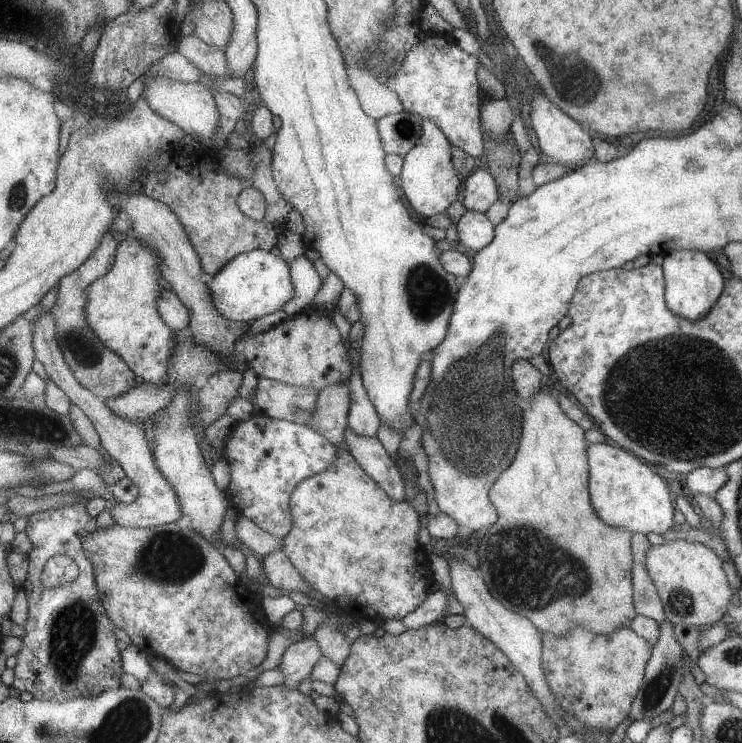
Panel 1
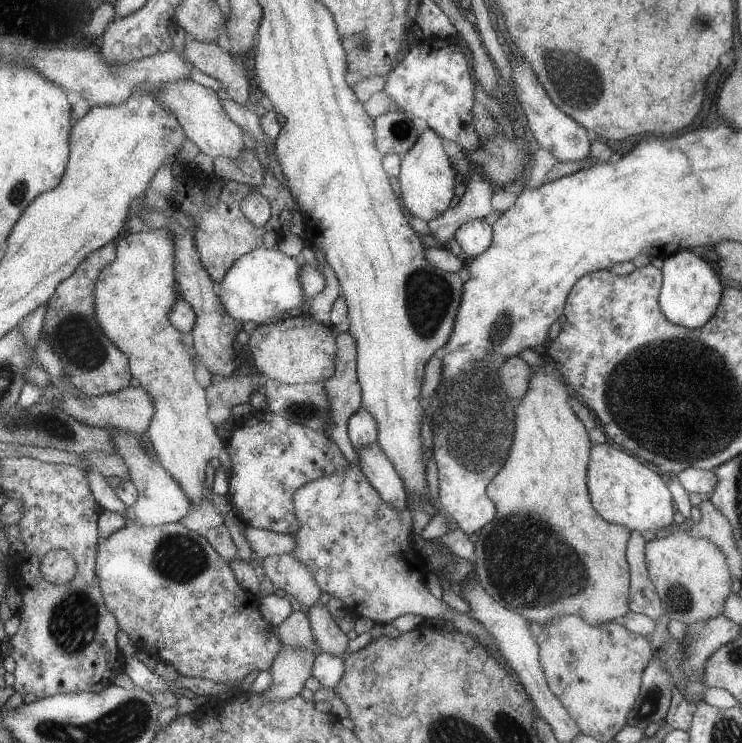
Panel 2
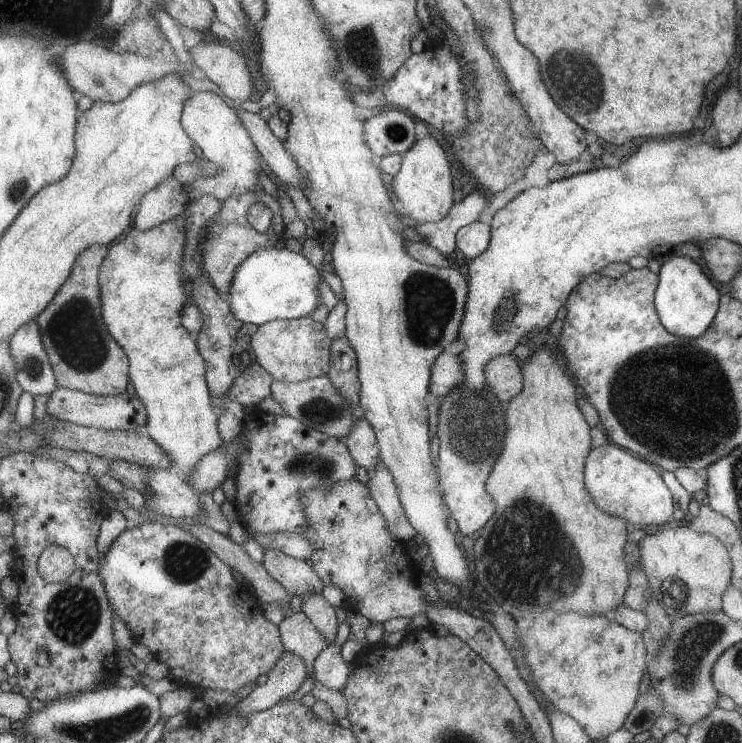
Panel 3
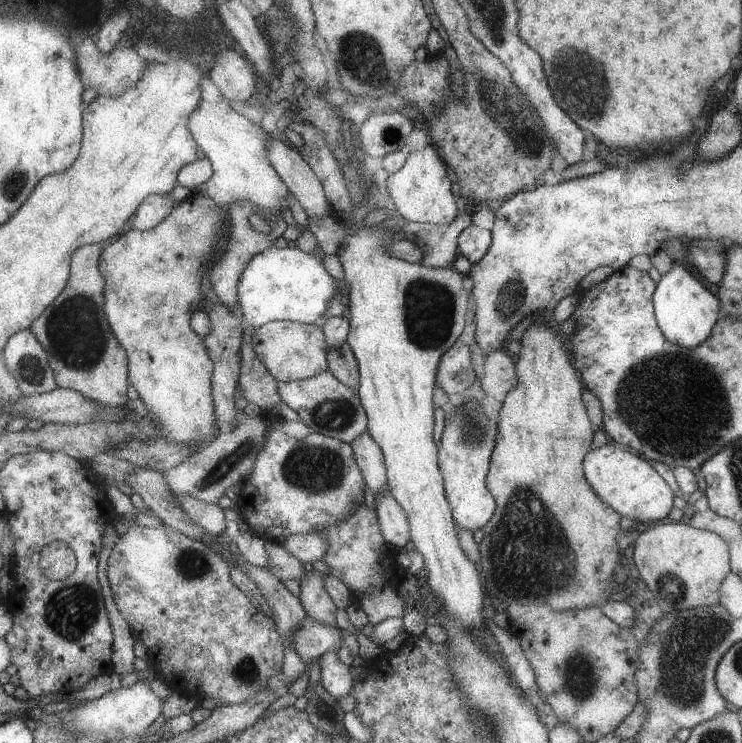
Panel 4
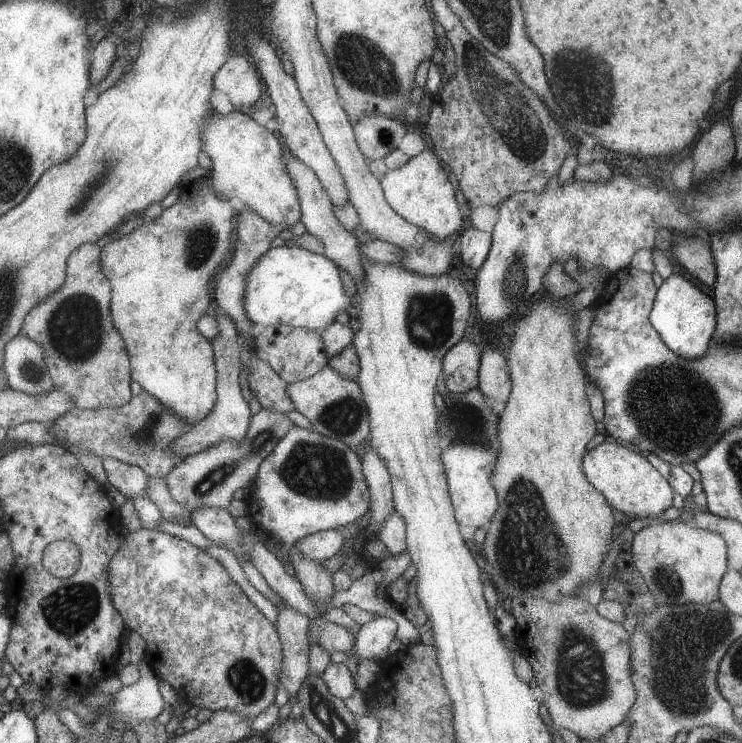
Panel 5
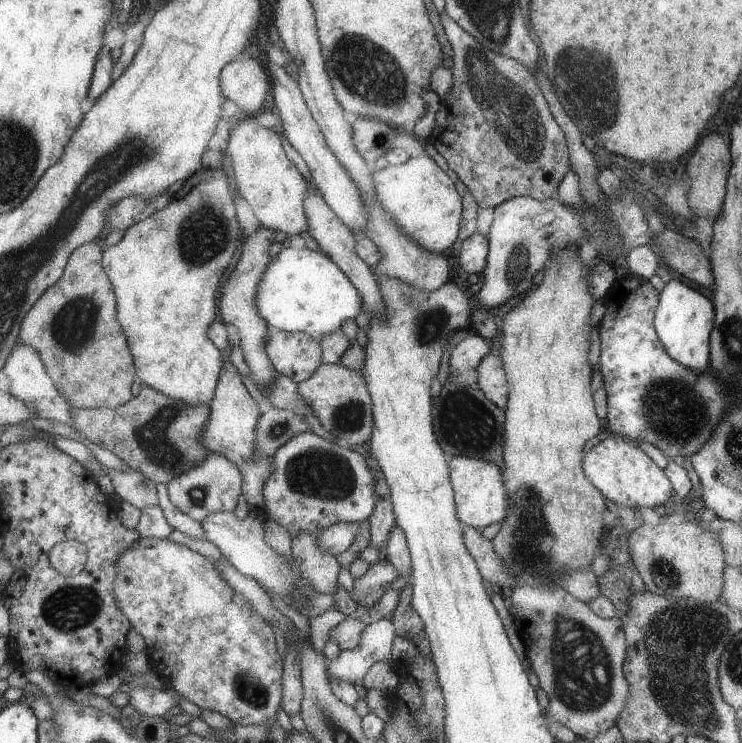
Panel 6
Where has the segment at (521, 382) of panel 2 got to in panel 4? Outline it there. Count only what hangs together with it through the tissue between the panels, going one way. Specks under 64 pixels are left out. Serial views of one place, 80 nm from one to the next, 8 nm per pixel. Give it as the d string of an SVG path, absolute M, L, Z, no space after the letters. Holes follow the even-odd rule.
M491 350L483 360L483 378L479 380L485 394L503 403L517 382L513 368L513 357L505 350Z

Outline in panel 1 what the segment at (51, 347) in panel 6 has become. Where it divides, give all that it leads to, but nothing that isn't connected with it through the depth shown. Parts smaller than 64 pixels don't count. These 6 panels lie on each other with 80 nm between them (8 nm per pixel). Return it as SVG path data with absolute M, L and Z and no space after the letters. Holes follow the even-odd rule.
M111 232L105 234L101 240L101 246L91 254L90 258L87 258L87 261L78 270L67 274L59 282L57 303L51 310L51 314L55 316L59 348L65 356L67 364L73 370L75 378L81 386L103 399L121 396L121 394L129 392L135 388L138 377L131 366L125 362L125 358L119 356L115 350L111 350L103 342L103 338L99 338L99 334L95 334L95 330L91 328L91 324L87 320L87 304L89 304L87 288L115 267L119 244Z

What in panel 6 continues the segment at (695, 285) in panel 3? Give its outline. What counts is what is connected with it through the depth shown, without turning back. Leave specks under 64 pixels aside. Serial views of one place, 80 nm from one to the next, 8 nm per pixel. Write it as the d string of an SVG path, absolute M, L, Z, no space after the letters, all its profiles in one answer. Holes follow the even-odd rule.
M671 280L658 294L658 308L654 314L654 330L666 354L693 374L703 374L710 366L710 333L714 329L713 306L697 290L679 280Z

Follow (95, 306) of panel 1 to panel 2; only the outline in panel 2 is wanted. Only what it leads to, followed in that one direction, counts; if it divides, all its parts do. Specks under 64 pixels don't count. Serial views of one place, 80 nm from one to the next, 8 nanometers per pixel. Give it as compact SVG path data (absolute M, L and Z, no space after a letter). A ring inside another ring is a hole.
M168 229L147 230L138 233L129 233L122 238L117 245L117 258L109 266L106 266L99 275L96 296L97 314L103 330L112 338L115 346L118 346L129 358L132 375L154 398L156 413L147 430L152 452L163 464L165 470L171 473L173 478L181 484L181 488L192 500L194 506L201 506L205 496L210 497L211 504L216 512L222 517L232 504L226 495L216 495L207 488L207 466L211 458L215 457L220 464L227 466L230 456L226 451L226 443L216 433L215 426L209 418L209 395L195 378L195 365L193 356L187 352L181 331L170 319L170 310L182 298L175 276L175 243L172 232Z

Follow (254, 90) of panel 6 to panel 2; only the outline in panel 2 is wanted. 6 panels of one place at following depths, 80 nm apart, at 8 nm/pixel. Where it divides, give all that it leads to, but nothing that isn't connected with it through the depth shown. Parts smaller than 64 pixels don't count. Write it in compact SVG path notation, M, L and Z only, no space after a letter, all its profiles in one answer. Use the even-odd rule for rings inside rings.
M186 39L183 53L193 66L216 80L219 87L225 90L227 98L246 104L249 76L245 71L239 74L235 70L233 56L223 52L219 43Z

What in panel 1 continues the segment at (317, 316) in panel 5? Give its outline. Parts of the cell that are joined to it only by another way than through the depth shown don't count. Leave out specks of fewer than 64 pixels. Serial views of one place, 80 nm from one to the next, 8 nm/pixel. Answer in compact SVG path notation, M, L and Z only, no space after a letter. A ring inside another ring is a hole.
M260 249L237 254L207 283L213 306L223 318L239 322L255 321L281 310L281 306L293 296L289 263L280 255L274 256L271 252Z

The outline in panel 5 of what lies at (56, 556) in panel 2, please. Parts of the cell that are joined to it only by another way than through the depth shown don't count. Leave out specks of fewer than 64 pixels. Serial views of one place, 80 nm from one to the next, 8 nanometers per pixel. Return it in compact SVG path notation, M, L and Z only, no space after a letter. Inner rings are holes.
M56 541L46 545L40 556L41 566L55 577L67 579L73 577L82 564L81 550L70 541Z

